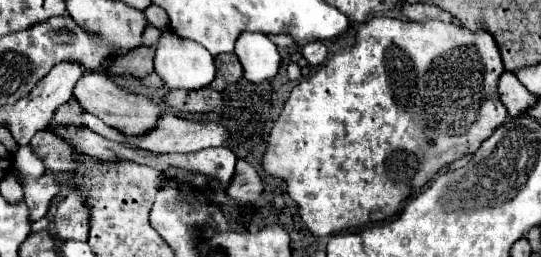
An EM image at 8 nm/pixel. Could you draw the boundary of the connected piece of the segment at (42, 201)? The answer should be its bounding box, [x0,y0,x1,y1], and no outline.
[22,174,58,222]

